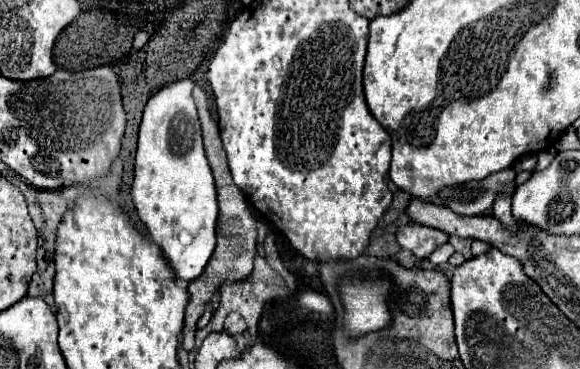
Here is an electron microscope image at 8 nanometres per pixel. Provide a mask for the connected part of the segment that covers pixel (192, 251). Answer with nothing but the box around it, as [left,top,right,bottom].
[130,80,218,282]

